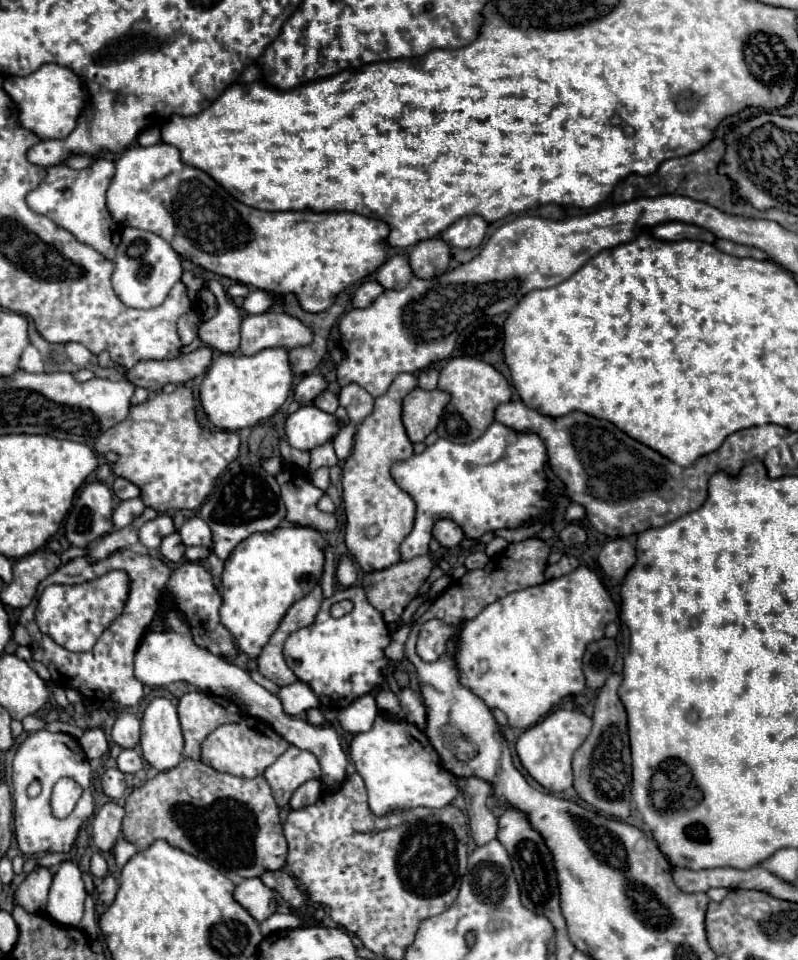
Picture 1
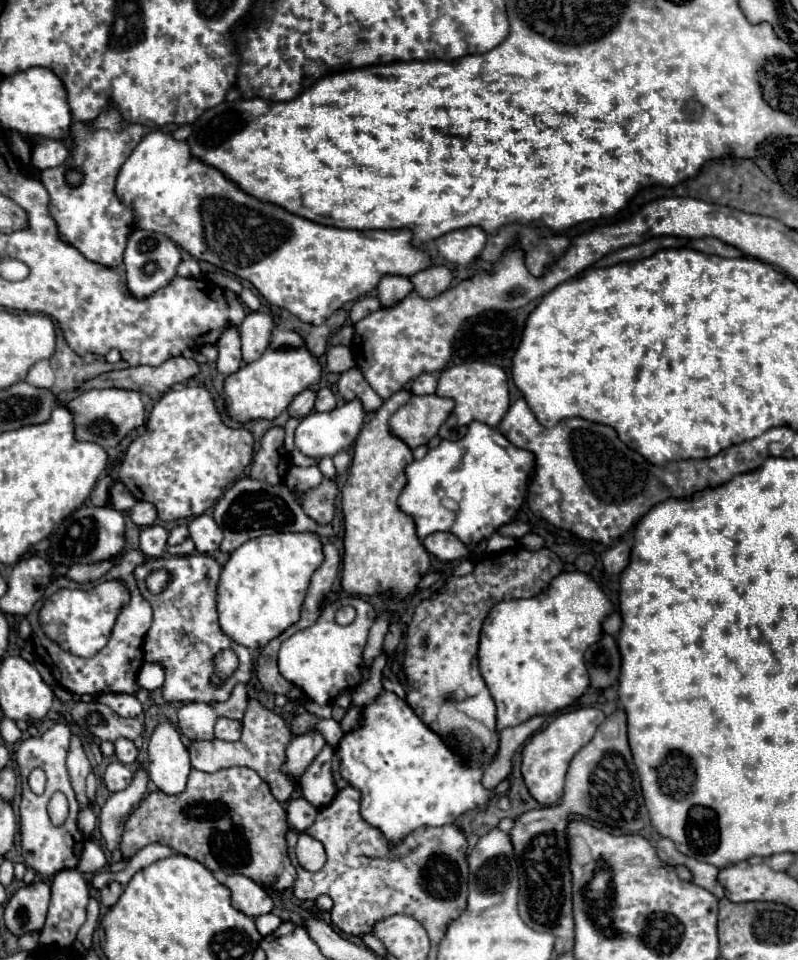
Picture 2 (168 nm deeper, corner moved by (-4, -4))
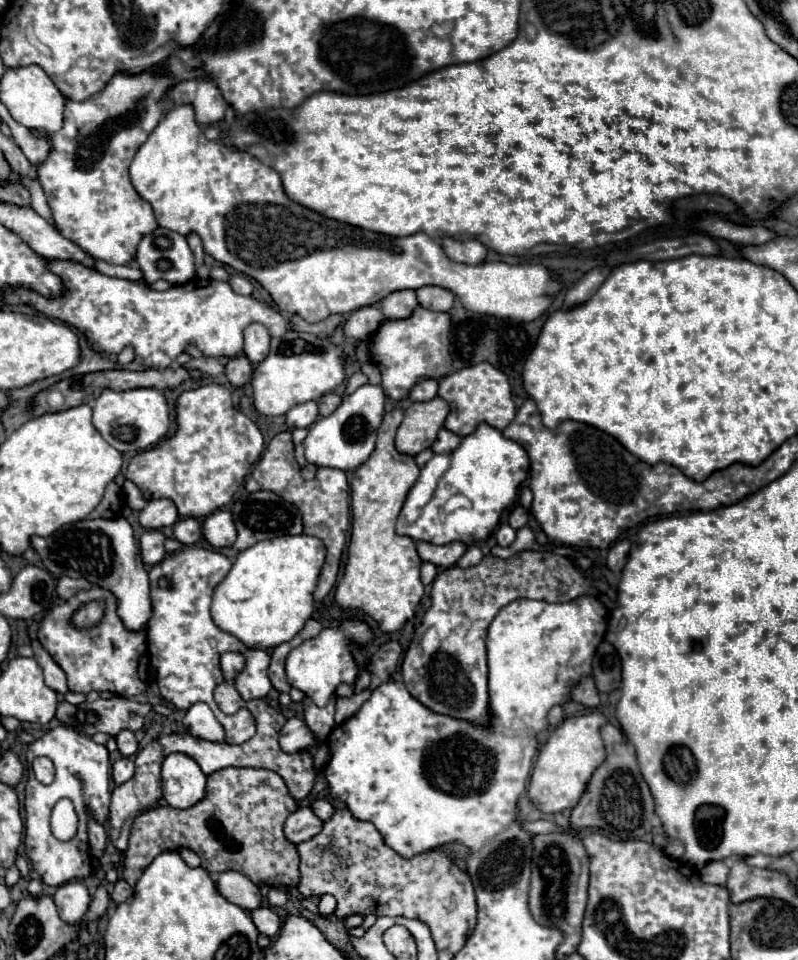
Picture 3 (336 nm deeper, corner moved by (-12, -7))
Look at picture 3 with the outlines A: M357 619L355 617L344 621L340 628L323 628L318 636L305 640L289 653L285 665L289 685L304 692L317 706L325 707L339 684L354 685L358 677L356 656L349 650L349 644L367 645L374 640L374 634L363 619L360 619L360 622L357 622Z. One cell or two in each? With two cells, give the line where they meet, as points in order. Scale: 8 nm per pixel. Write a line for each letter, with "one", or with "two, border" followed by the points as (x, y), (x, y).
A: one

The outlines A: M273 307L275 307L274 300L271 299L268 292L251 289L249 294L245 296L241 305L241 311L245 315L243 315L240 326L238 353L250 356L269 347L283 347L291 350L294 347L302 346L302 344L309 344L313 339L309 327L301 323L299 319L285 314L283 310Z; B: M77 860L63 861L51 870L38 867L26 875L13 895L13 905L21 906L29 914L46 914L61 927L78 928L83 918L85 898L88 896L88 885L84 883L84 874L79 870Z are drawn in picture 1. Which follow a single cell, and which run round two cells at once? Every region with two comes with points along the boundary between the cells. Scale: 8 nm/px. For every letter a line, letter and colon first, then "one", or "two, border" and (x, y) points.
A: two, border (273, 308), (263, 312), (245, 314)
B: two, border (53, 870), (48, 892), (44, 913)

